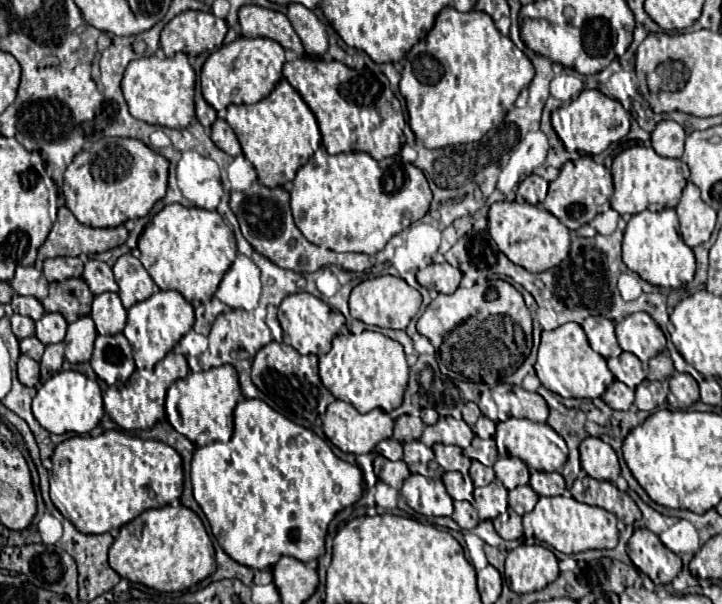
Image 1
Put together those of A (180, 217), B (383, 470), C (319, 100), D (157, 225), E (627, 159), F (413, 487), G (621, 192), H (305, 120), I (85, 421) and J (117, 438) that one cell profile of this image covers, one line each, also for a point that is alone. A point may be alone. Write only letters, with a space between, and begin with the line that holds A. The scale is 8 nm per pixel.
A D
B
C
E G
F
H
I
J

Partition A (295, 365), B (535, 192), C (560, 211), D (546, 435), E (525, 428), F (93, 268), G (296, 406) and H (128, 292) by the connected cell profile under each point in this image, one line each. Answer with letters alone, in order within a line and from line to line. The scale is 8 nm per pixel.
A G
B
C
D E
F
H

